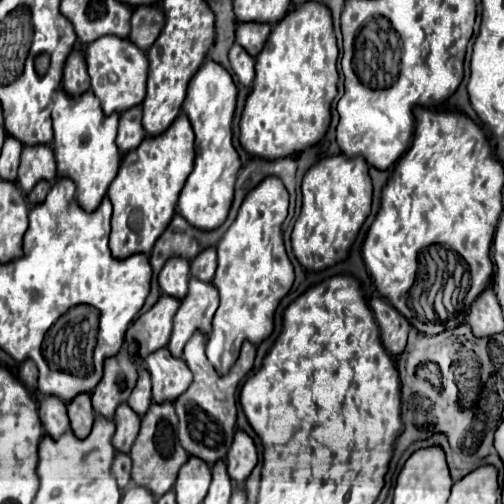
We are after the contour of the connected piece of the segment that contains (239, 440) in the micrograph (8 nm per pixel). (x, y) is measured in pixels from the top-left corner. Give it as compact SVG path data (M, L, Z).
M236 430L234 442L226 456L226 466L232 482L242 484L250 476L256 462L258 462L258 450L254 440L244 430Z

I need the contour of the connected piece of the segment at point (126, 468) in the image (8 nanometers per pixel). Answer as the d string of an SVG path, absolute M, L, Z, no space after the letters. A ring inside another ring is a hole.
M116 452L114 464L112 464L112 472L114 472L120 488L126 488L130 484L130 470L132 470L130 456L124 454L124 452Z

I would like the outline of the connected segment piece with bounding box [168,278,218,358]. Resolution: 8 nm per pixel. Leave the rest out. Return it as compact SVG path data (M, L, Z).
M190 278L188 282L188 294L180 300L180 308L174 316L174 330L172 330L172 338L168 342L168 348L174 356L182 356L182 348L184 344L188 342L188 338L196 332L196 330L202 330L204 334L210 334L210 322L212 322L212 316L218 308L218 290L212 282L202 282L198 278Z

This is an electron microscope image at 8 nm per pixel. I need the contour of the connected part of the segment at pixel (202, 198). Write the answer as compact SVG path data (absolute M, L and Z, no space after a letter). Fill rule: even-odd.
M206 60L194 78L190 80L186 100L182 104L184 114L190 118L196 134L196 162L190 172L178 200L178 212L200 230L218 228L230 210L234 198L234 182L240 170L240 156L232 142L232 118L236 108L238 88L232 76L214 60Z

